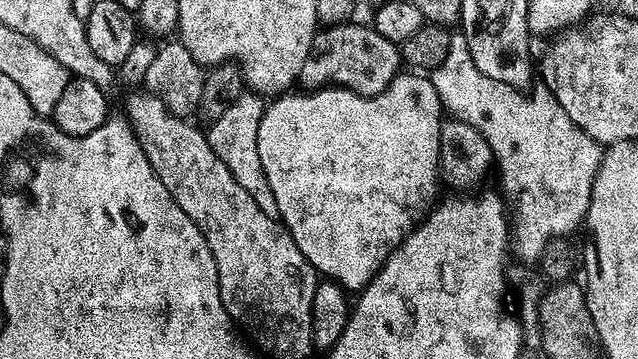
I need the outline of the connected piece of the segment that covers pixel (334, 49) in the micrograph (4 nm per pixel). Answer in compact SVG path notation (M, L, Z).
M348 23L334 26L333 33L339 38L328 44L323 54L315 54L307 58L303 69L299 72L299 81L305 83L311 80L315 87L338 87L351 89L361 97L375 97L387 89L387 84L394 79L401 69L401 53L397 45L388 38L383 37L374 27L366 29L363 23Z

